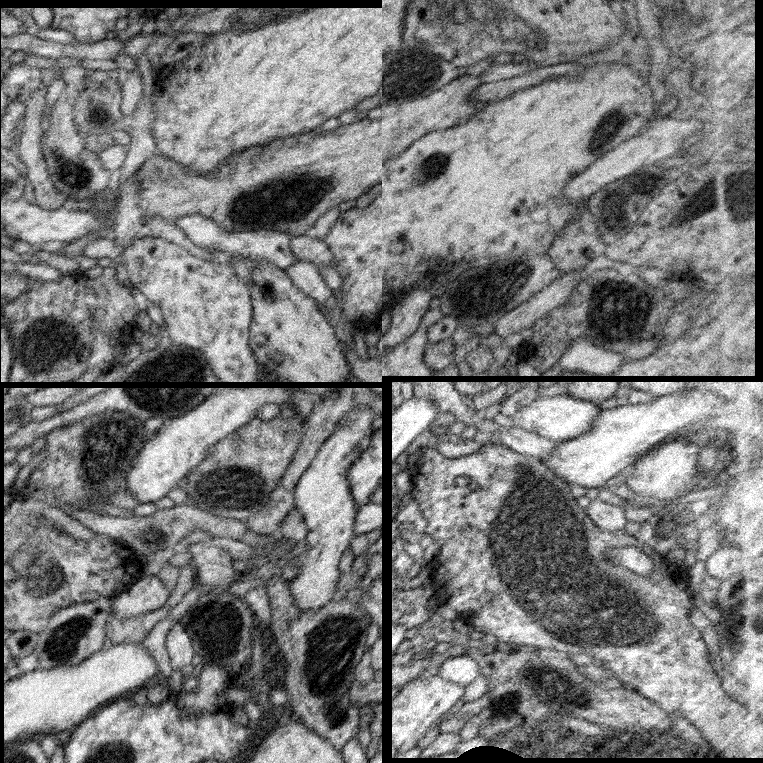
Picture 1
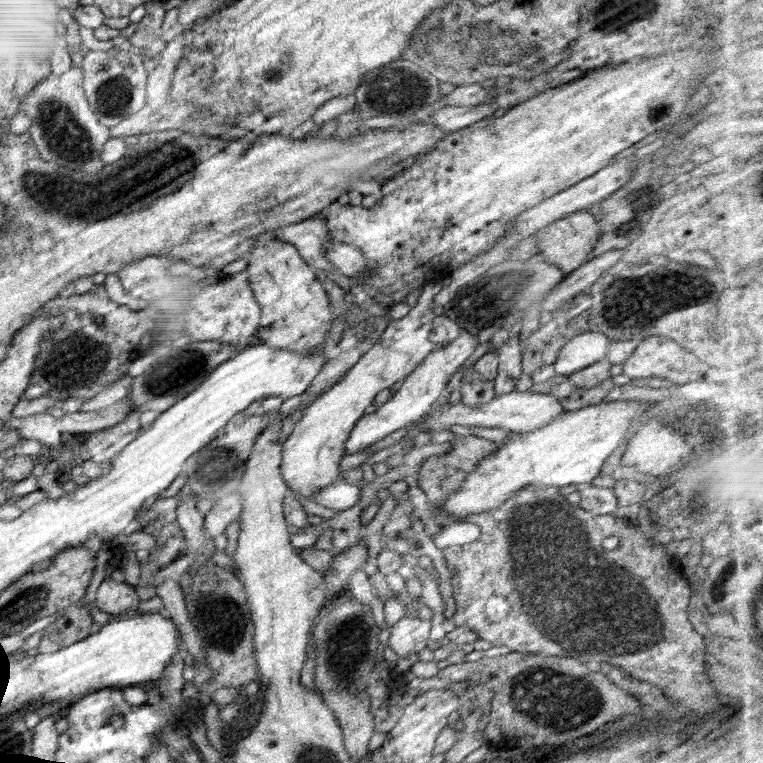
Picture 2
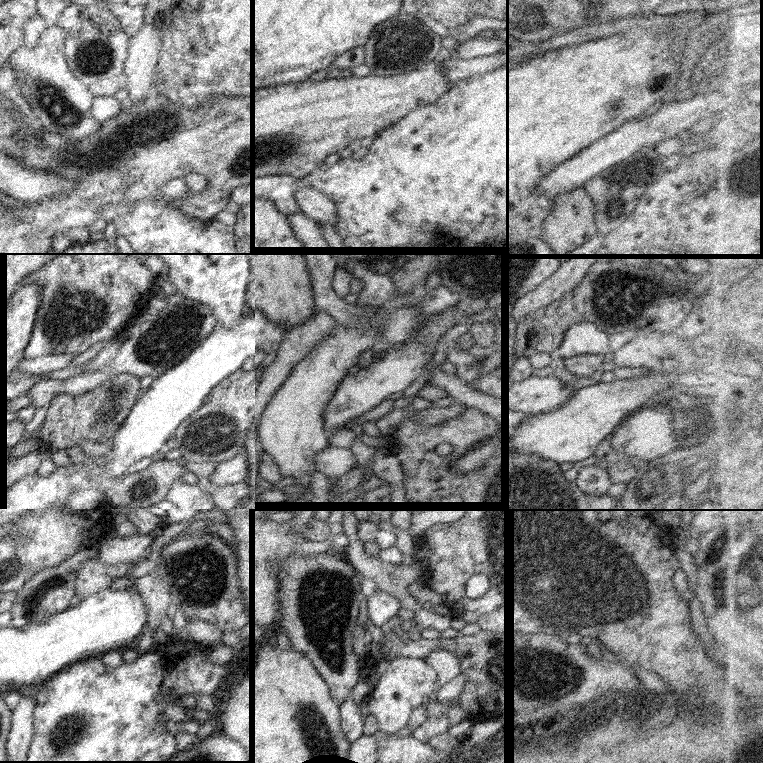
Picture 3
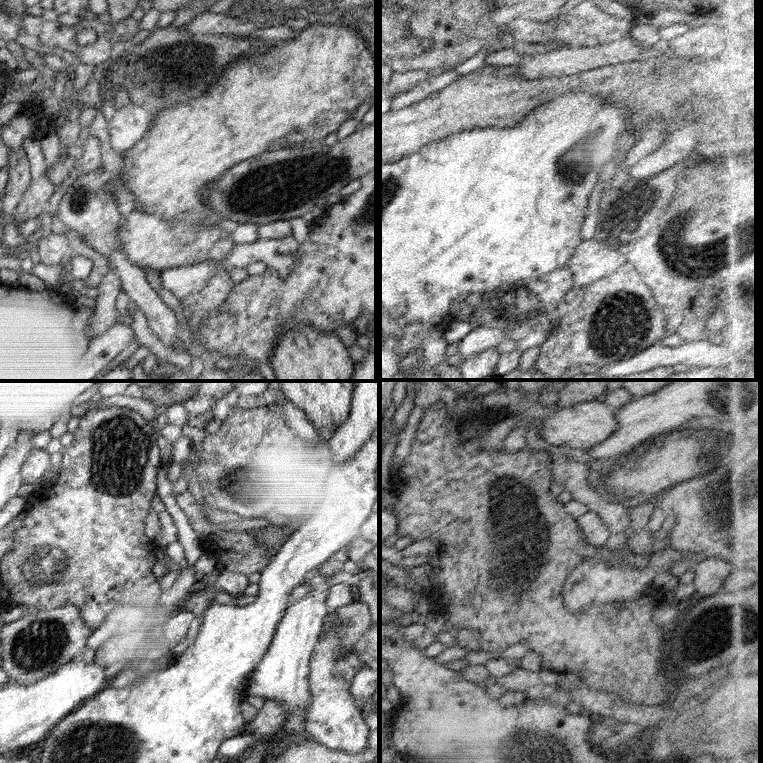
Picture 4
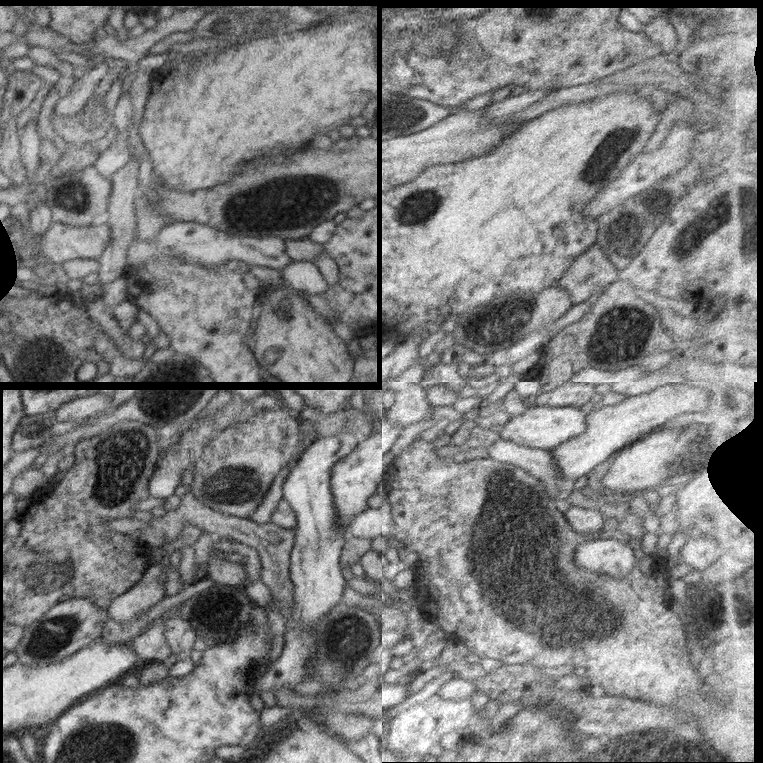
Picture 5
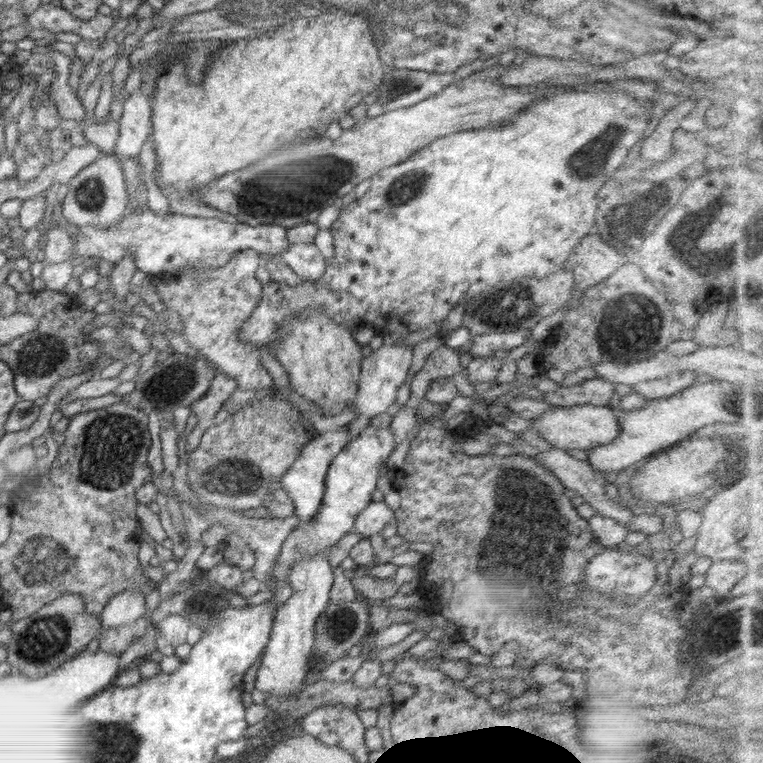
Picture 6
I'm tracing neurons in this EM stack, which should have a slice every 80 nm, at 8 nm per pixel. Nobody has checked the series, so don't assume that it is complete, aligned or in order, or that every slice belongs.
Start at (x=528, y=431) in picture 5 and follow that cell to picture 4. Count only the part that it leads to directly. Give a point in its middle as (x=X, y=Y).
(x=584, y=426)

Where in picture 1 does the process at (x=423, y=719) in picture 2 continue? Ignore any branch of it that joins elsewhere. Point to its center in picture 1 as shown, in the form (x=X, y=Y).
(x=418, y=705)

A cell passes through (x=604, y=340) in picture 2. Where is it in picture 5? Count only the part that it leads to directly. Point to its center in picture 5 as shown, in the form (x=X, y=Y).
(x=592, y=380)

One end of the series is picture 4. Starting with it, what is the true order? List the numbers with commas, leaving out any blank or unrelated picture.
4, 6, 5, 1, 3, 2

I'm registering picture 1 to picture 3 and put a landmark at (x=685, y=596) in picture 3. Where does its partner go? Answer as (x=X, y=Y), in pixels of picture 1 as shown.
(x=704, y=632)

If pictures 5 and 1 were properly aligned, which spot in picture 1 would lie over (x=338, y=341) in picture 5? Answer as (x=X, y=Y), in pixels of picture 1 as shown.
(x=339, y=343)

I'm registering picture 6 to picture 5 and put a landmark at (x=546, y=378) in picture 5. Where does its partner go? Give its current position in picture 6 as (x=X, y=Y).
(x=555, y=365)

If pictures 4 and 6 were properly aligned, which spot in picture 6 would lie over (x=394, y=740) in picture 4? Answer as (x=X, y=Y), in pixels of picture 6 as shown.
(x=390, y=739)

